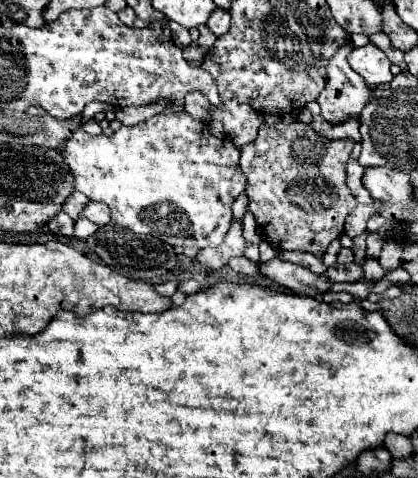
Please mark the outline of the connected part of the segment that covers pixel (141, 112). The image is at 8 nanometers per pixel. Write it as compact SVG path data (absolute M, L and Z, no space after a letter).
M147 104L145 108L117 108L115 116L123 126L133 126L139 122L145 122L147 118L159 114L161 108L157 108L157 104Z

